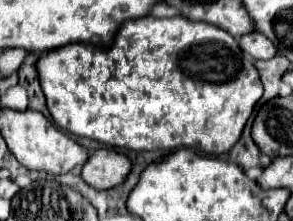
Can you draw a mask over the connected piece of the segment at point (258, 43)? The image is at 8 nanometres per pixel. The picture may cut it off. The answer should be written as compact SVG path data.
M261 32L247 34L245 38L239 40L239 46L255 60L271 60L277 54L277 48L273 46L273 42L269 42Z

